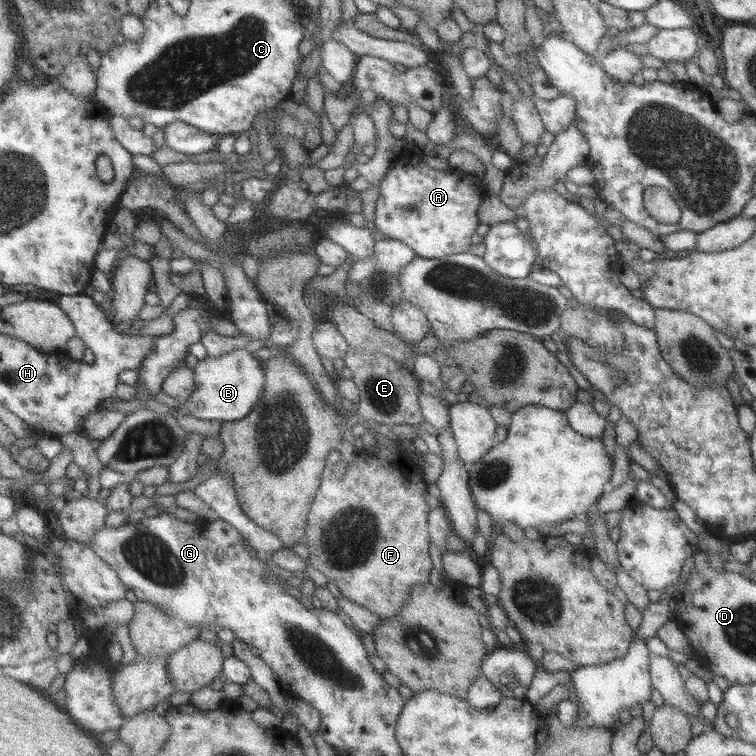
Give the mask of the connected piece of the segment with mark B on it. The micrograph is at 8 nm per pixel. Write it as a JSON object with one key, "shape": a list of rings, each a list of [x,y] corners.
{"shape":[[[238,349],[219,357],[208,357],[195,367],[196,390],[191,400],[182,402],[163,390],[156,398],[171,411],[182,415],[194,415],[208,420],[239,421],[246,418],[259,404],[268,378],[265,362],[256,353]]]}

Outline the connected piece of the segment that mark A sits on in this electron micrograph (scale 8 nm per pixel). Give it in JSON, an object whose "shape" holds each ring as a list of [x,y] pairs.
{"shape":[[[406,152],[403,155],[383,180],[375,218],[379,232],[406,242],[423,258],[440,259],[475,251],[474,237],[483,223],[479,210],[488,198],[483,178],[452,167],[446,171],[431,168],[420,154],[410,156],[410,160]]]}

